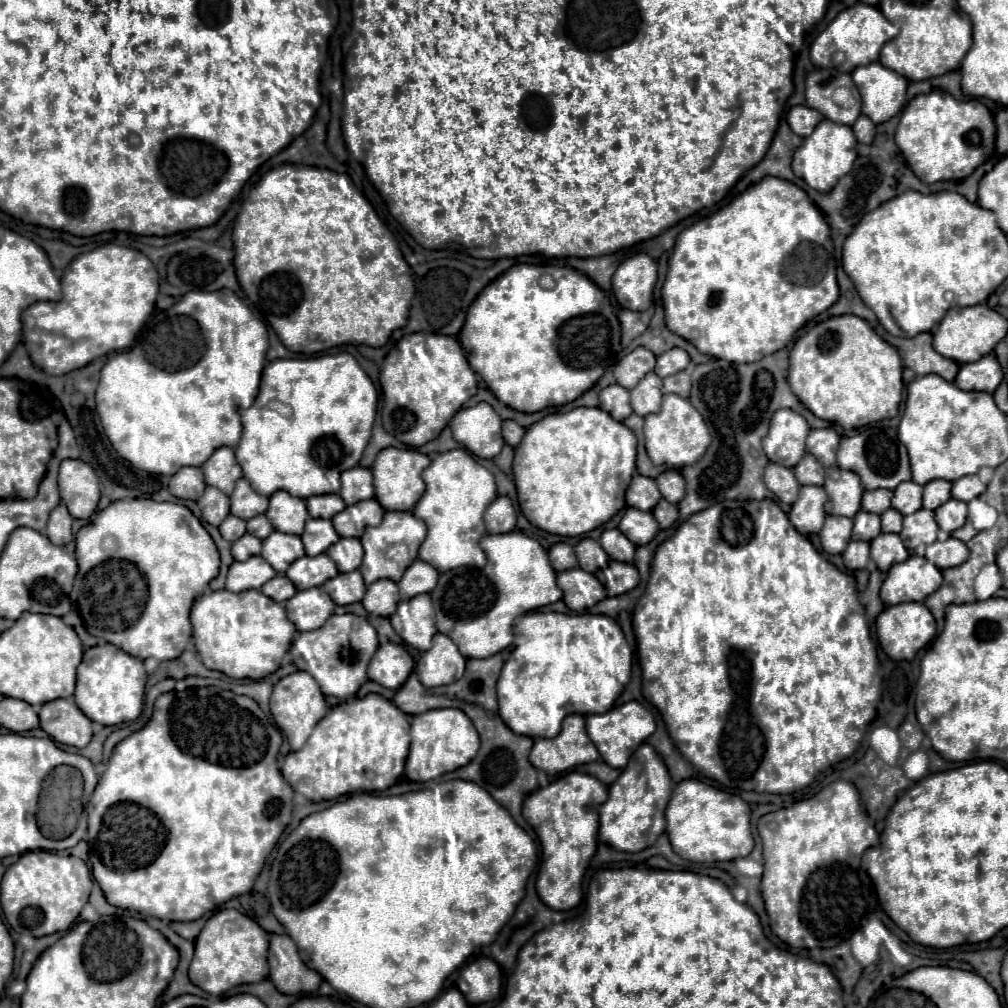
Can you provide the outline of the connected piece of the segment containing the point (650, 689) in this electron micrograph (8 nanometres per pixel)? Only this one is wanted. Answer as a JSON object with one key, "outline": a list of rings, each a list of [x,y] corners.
{"outline":[[[724,500],[722,504],[714,504],[690,516],[672,538],[662,542],[652,560],[646,594],[634,608],[634,634],[644,698],[662,714],[678,752],[698,768],[702,776],[716,780],[726,788],[770,794],[792,794],[802,790],[812,784],[818,772],[852,756],[860,746],[868,724],[876,716],[876,704],[880,700],[880,692],[874,684],[878,658],[864,618],[864,606],[856,598],[854,578],[830,564],[812,542],[790,524],[788,516],[772,500]]]}

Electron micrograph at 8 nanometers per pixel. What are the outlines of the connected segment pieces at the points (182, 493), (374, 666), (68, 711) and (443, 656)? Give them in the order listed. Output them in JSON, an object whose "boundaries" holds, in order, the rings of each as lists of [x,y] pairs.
{"boundaries":[[[[194,466],[180,468],[174,476],[170,476],[168,488],[176,498],[198,500],[206,488],[202,468],[194,468]]],[[[382,642],[368,668],[368,678],[384,688],[400,688],[414,668],[414,660],[404,646]]],[[[54,700],[38,710],[40,728],[56,742],[84,748],[92,740],[92,722],[82,714],[74,700]]],[[[436,634],[434,644],[416,664],[416,674],[426,688],[452,684],[462,678],[466,658],[446,634]]]]}

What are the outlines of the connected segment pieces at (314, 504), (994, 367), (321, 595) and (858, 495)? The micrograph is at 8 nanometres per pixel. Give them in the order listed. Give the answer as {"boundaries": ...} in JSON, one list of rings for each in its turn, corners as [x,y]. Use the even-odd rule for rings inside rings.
{"boundaries":[[[[326,494],[326,496],[312,496],[310,500],[306,500],[306,508],[312,518],[332,518],[338,512],[342,512],[346,504],[338,494]]],[[[986,354],[984,358],[962,364],[956,376],[956,386],[962,390],[980,390],[992,394],[1002,382],[1002,368],[994,354]]],[[[308,588],[306,592],[296,592],[290,600],[284,602],[288,618],[294,622],[296,630],[314,630],[332,616],[334,602],[320,588]]],[[[838,466],[828,468],[824,490],[828,494],[826,514],[852,518],[860,510],[864,490],[862,484],[858,484],[858,476],[854,476],[854,472],[842,472]]]]}

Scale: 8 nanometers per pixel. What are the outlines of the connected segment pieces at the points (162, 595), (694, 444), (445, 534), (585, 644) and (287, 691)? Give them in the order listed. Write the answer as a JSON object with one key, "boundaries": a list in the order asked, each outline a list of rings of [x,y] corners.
{"boundaries":[[[[150,498],[148,500],[116,500],[102,512],[98,512],[90,520],[90,524],[80,528],[78,532],[78,568],[80,570],[78,570],[78,582],[74,588],[76,596],[82,586],[84,576],[94,566],[112,558],[132,560],[138,566],[138,570],[146,576],[146,582],[148,582],[148,602],[136,614],[114,614],[114,606],[112,606],[112,614],[80,614],[86,624],[86,630],[92,636],[102,638],[140,660],[156,658],[164,662],[164,660],[178,658],[184,652],[188,638],[192,634],[192,624],[190,624],[192,604],[198,596],[204,594],[210,580],[216,578],[220,572],[220,554],[214,540],[210,538],[206,528],[200,524],[200,520],[182,504],[156,502]]],[[[664,394],[660,412],[646,416],[644,438],[646,438],[646,452],[652,460],[652,464],[668,466],[668,468],[676,468],[676,470],[696,464],[706,454],[706,450],[712,442],[712,436],[708,432],[708,426],[702,418],[702,414],[690,404],[690,400],[676,396],[676,394]]],[[[456,448],[436,454],[430,466],[422,472],[422,480],[426,484],[426,492],[414,506],[412,514],[426,522],[428,536],[418,550],[418,558],[434,566],[438,572],[448,572],[460,566],[482,568],[486,564],[486,556],[478,542],[486,534],[484,510],[498,496],[492,472],[478,464],[464,448]]],[[[529,612],[520,622],[516,648],[506,660],[498,678],[498,714],[504,724],[522,736],[554,738],[566,714],[608,712],[632,674],[632,648],[628,646],[620,626],[610,616]]],[[[294,672],[290,676],[280,678],[274,684],[274,690],[272,690],[272,696],[270,696],[270,712],[274,716],[276,726],[286,736],[292,750],[298,750],[306,744],[314,726],[326,714],[326,710],[328,710],[328,706],[324,702],[324,696],[322,696],[316,680],[308,672]]]]}

